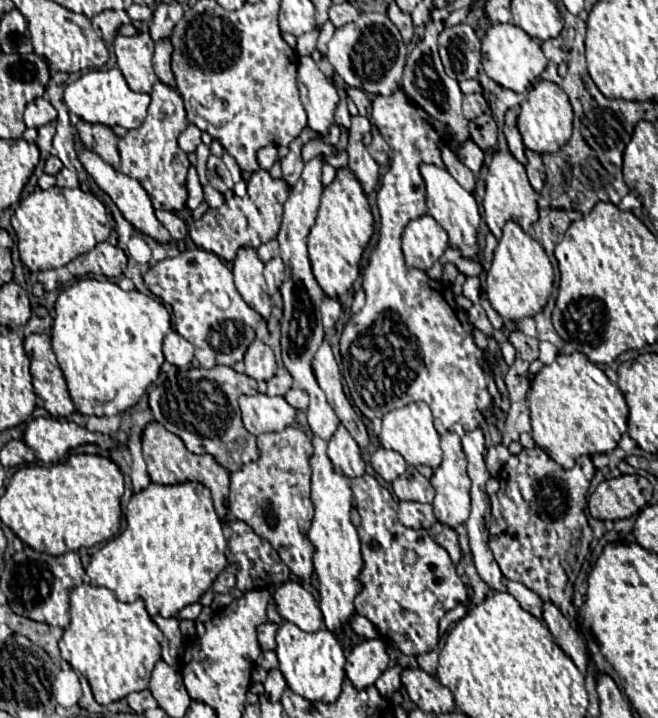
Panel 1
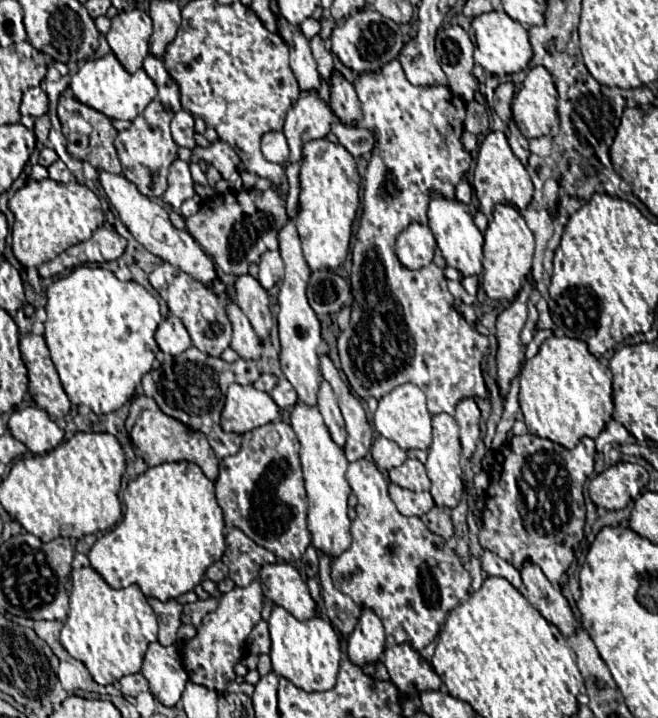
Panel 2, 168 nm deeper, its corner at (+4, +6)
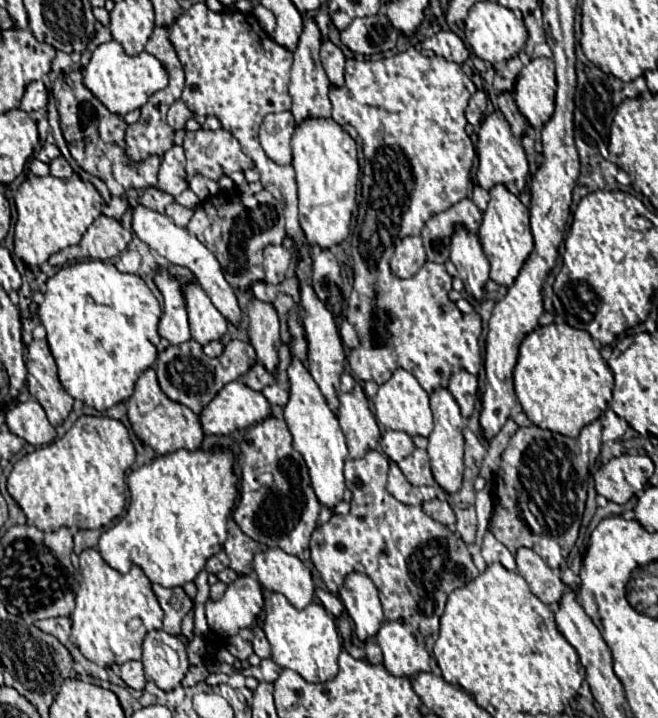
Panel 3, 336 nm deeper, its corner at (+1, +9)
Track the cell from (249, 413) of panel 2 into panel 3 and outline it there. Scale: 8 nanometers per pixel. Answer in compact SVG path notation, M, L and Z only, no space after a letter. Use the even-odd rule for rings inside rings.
M235 380L229 382L213 400L211 404L201 412L201 426L205 434L215 434L215 436L225 436L241 428L249 428L261 420L271 416L271 404L265 400L265 396L257 390L251 390L245 382Z

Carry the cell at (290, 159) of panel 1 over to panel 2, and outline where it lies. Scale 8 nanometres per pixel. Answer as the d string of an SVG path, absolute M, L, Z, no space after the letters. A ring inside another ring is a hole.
M300 91L300 97L290 105L284 135L290 145L290 163L300 161L302 143L310 139L322 139L330 133L334 113L318 91Z

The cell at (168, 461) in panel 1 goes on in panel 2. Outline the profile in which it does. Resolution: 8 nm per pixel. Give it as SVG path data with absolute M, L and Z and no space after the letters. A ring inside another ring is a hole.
M140 393L130 405L130 415L126 419L126 431L134 443L134 453L142 457L150 467L168 463L168 461L192 461L204 471L208 479L214 481L218 477L218 459L210 443L206 441L206 437L200 431L194 431L186 427L184 423L180 423L178 419L160 411L156 401L152 397L146 397L144 393Z

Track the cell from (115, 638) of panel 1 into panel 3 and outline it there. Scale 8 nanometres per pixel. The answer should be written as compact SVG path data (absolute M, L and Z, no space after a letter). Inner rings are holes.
M95 548L83 550L79 558L83 580L75 596L75 610L71 614L73 644L87 660L101 668L141 660L145 635L151 630L161 629L163 625L163 610L151 590L149 578L137 566L133 566L129 574L119 574Z

